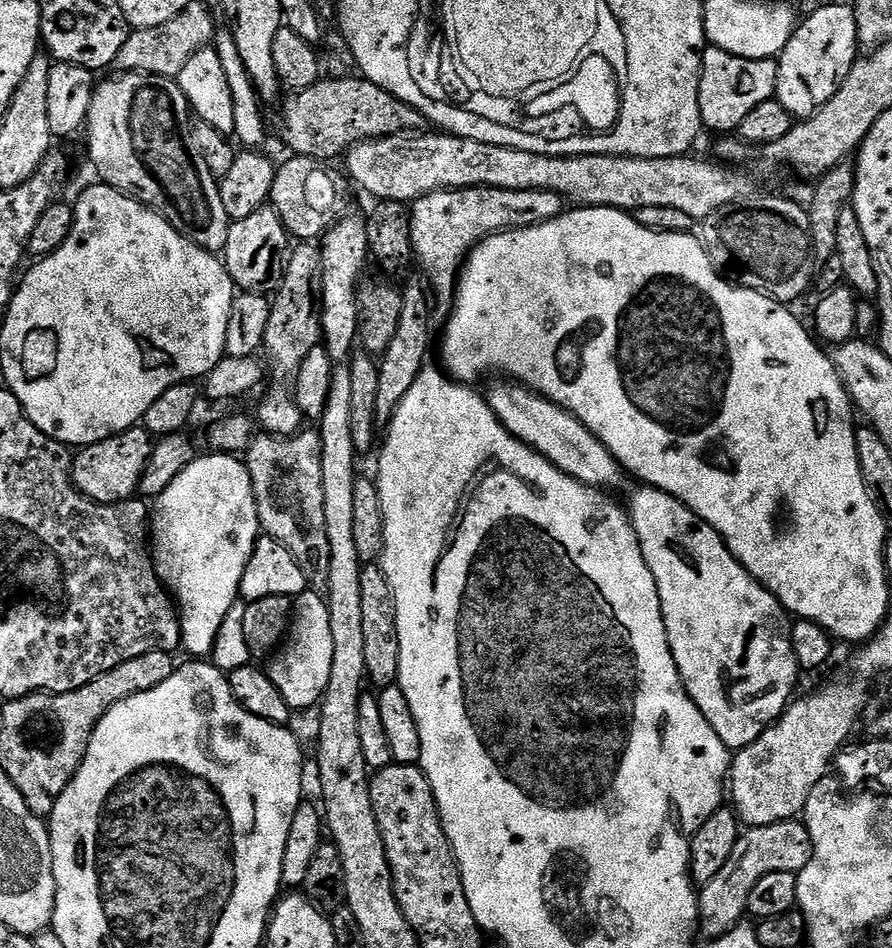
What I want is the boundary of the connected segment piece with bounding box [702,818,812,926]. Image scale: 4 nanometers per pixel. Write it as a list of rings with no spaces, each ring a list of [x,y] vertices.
[[[793,818],[745,827],[738,842],[734,842],[734,850],[730,850],[726,862],[722,862],[722,866],[718,866],[718,870],[714,870],[714,874],[703,885],[707,923],[723,926],[739,921],[748,907],[750,886],[754,886],[759,876],[775,872],[803,873],[811,857],[812,835],[803,819]]]

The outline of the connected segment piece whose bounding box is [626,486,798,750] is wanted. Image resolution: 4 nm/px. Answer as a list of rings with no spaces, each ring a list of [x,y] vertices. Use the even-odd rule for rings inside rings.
[[[640,486],[640,489],[632,496],[632,501],[627,501],[626,507],[632,517],[632,525],[636,531],[638,542],[642,546],[642,554],[650,566],[650,572],[654,574],[654,582],[658,586],[658,598],[662,606],[662,618],[666,622],[666,634],[670,642],[670,650],[674,654],[674,662],[678,666],[678,674],[684,683],[684,689],[690,694],[690,698],[702,710],[706,726],[713,738],[726,750],[739,750],[746,747],[754,738],[758,738],[770,725],[775,724],[793,699],[792,691],[796,688],[796,676],[798,669],[794,658],[794,646],[792,645],[792,629],[790,627],[789,613],[783,606],[755,580],[734,558],[734,554],[724,544],[723,538],[716,533],[714,526],[710,526],[702,518],[698,518],[678,498],[666,494],[657,488]]]

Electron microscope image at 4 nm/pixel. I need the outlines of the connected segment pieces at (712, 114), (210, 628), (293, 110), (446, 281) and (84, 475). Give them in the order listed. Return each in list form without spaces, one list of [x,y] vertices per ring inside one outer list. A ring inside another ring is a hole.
[[[705,47],[698,90],[698,106],[704,128],[715,134],[735,133],[752,110],[775,97],[777,82],[778,63],[775,59],[738,58],[738,54],[730,54],[721,48]]]
[[[208,454],[205,460],[204,457],[197,458],[193,464],[186,466],[186,470],[182,470],[182,474],[178,474],[178,478],[174,478],[174,482],[170,482],[170,486],[166,486],[166,490],[160,496],[155,497],[154,507],[150,512],[150,551],[152,553],[152,560],[156,564],[158,578],[174,597],[175,603],[178,605],[180,613],[180,643],[183,651],[188,651],[192,658],[211,657],[212,647],[216,641],[218,630],[222,626],[226,614],[238,603],[240,583],[242,582],[242,574],[246,570],[246,562],[250,562],[250,554],[261,535],[260,508],[256,504],[256,485],[251,472],[248,471],[247,463],[243,459],[233,458],[228,454]]]
[[[348,74],[345,80],[322,78],[314,86],[301,88],[288,101],[280,120],[280,136],[297,156],[309,156],[321,162],[343,157],[353,144],[363,140],[381,140],[384,136],[416,134],[425,127],[424,115],[414,106],[394,98],[380,84]]]
[[[444,188],[441,192],[431,192],[411,201],[412,250],[418,264],[428,271],[427,279],[434,289],[435,319],[444,322],[452,315],[462,269],[481,240],[505,230],[528,228],[543,220],[553,220],[565,208],[563,196],[546,190]]]
[[[137,426],[127,428],[125,432],[119,432],[117,436],[108,435],[102,442],[83,445],[75,453],[72,461],[72,480],[77,490],[99,504],[121,504],[124,500],[133,499],[137,495],[140,479],[146,470],[146,462],[150,462],[153,443],[153,436],[143,426]]]

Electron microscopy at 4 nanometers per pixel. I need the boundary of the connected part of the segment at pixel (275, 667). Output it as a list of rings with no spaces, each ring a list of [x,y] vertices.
[[[309,590],[295,601],[290,638],[285,639],[270,663],[267,674],[293,710],[317,706],[324,699],[330,666],[334,666],[334,633],[330,630],[328,602],[321,593],[319,596],[315,590]]]

